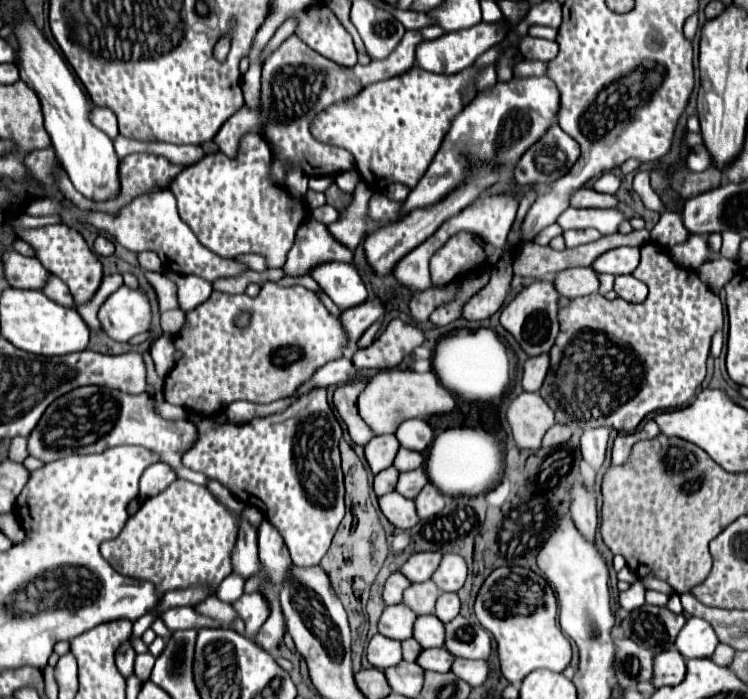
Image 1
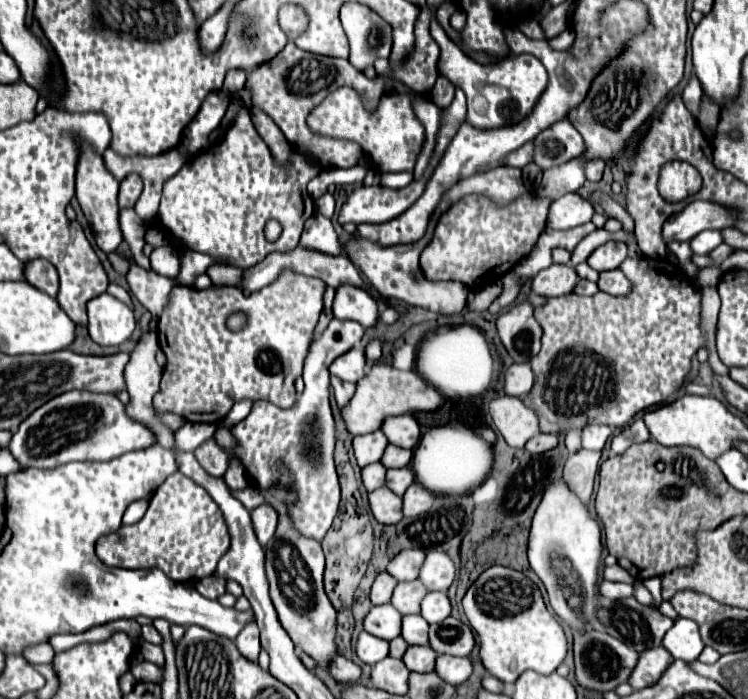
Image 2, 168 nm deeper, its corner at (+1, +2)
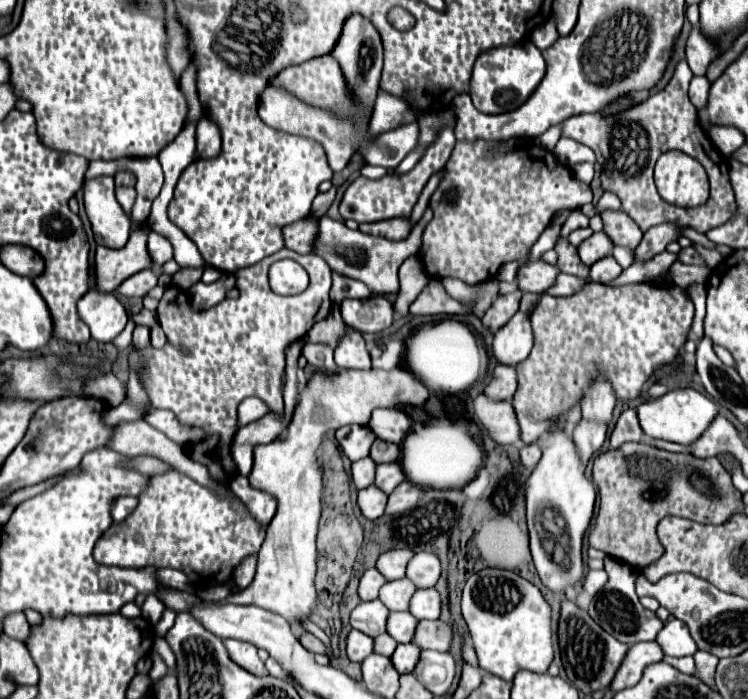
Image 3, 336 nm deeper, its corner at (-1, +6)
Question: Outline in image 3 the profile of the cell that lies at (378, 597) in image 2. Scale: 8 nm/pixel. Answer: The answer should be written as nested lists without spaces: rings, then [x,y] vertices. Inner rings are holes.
[[[370,568],[362,574],[360,578],[360,586],[358,586],[358,596],[362,600],[376,600],[378,598],[378,590],[380,586],[386,582],[386,578],[376,570],[376,568]]]

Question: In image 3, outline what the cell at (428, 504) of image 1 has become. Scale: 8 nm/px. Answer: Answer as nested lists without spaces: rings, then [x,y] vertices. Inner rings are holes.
[[[404,480],[400,486],[396,486],[396,490],[388,496],[388,504],[386,504],[386,514],[402,514],[406,510],[412,510],[416,506],[416,502],[422,496],[422,488],[414,486],[412,482]]]

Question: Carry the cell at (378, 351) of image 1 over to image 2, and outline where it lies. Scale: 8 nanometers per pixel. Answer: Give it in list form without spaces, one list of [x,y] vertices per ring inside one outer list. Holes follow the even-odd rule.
[[[370,340],[366,346],[366,360],[378,362],[382,357],[382,340]]]

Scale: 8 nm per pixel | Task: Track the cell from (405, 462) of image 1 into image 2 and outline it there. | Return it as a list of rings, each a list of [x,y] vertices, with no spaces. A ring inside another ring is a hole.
[[[390,444],[382,456],[382,464],[386,468],[402,468],[402,466],[408,466],[410,464],[410,458],[412,458],[412,450],[406,450],[406,448],[398,448],[394,444]]]

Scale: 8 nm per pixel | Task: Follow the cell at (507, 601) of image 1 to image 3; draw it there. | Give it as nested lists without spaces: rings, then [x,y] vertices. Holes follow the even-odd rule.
[[[484,568],[466,580],[462,592],[462,616],[468,624],[478,666],[502,680],[512,680],[518,670],[546,672],[552,658],[550,606],[540,590],[510,570]]]

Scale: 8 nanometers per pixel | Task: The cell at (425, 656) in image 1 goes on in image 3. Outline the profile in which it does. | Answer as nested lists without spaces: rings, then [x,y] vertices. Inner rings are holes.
[[[398,644],[394,654],[390,656],[392,666],[400,672],[400,674],[408,674],[414,670],[416,662],[420,658],[420,648],[414,644]]]

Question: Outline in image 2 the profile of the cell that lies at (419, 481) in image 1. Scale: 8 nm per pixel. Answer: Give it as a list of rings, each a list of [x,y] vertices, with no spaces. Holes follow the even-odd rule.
[[[398,468],[398,470],[388,470],[388,476],[386,476],[386,486],[402,496],[406,492],[406,488],[414,482],[414,472],[410,468]]]

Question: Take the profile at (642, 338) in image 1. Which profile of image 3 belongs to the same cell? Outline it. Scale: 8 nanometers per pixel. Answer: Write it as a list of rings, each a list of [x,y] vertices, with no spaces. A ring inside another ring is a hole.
[[[588,282],[584,290],[572,296],[548,296],[542,294],[536,308],[530,314],[534,346],[524,362],[516,366],[518,388],[512,400],[516,418],[520,422],[520,444],[532,444],[544,432],[548,432],[554,422],[568,412],[574,404],[582,400],[588,388],[588,376],[598,370],[608,376],[614,386],[616,398],[622,402],[632,402],[638,398],[644,382],[664,364],[676,360],[678,350],[684,346],[690,324],[694,318],[694,304],[678,286],[658,286],[658,284],[628,284],[628,286],[604,286],[598,282]]]

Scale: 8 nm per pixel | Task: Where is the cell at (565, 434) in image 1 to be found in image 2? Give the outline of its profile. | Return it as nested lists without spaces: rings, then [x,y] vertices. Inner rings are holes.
[[[538,434],[526,444],[526,450],[532,454],[542,454],[546,450],[552,450],[556,444],[558,444],[558,434]]]

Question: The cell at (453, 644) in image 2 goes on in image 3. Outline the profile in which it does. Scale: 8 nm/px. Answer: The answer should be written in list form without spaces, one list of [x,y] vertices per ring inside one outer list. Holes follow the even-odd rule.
[[[422,620],[416,626],[412,642],[422,650],[446,652],[452,642],[452,626],[442,620]]]

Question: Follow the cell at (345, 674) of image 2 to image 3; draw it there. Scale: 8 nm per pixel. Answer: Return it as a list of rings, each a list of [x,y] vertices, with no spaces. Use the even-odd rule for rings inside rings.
[[[306,632],[304,638],[300,638],[300,642],[302,642],[302,646],[304,646],[306,650],[310,650],[310,652],[314,652],[314,654],[326,654],[324,644],[322,644],[314,634],[310,634],[310,632]]]

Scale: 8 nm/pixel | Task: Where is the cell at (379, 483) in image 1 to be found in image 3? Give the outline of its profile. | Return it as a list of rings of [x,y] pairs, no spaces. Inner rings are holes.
[[[372,458],[352,462],[352,482],[354,482],[354,486],[356,488],[368,488],[374,482],[374,470],[376,470],[376,464],[372,462]]]

